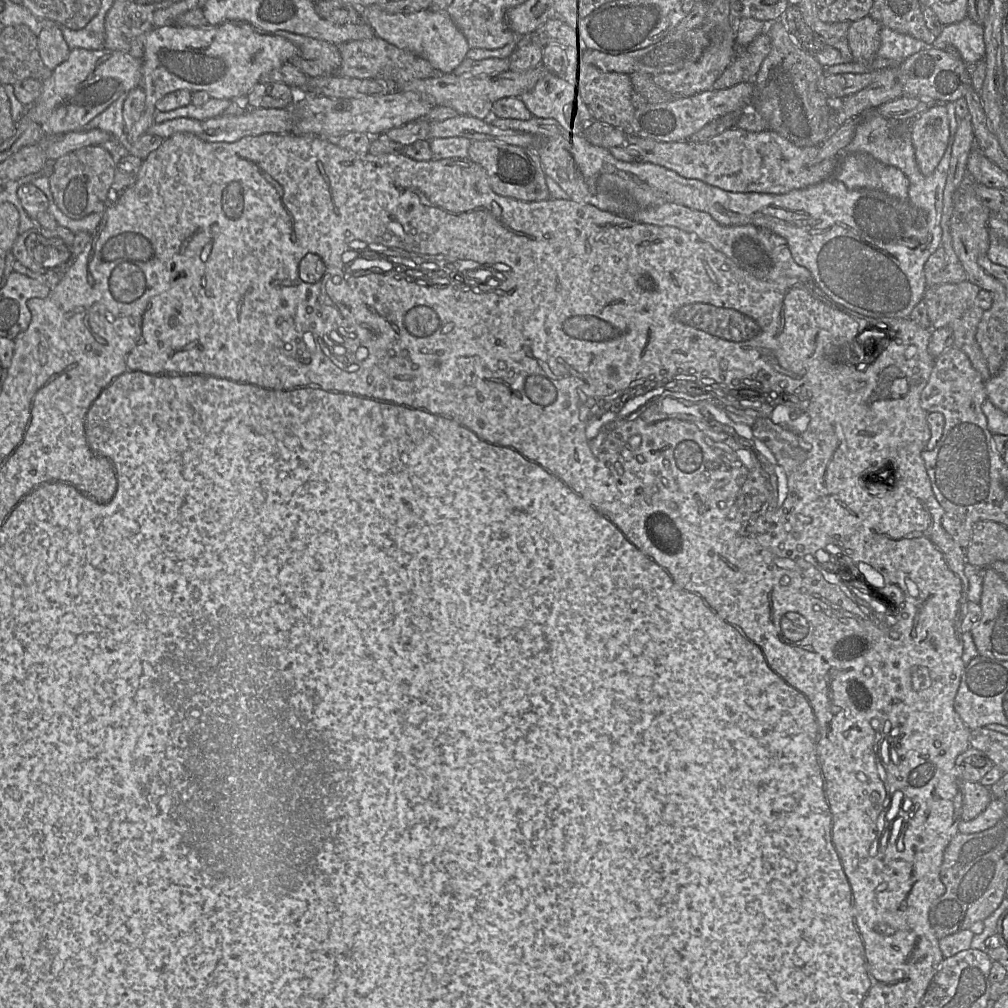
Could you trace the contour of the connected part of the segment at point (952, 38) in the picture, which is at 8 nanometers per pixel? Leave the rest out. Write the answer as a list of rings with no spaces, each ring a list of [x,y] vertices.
[[[966,17],[958,23],[944,26],[931,48],[949,51],[951,55],[960,58],[968,65],[974,66],[985,59],[986,46],[984,41],[984,26]]]

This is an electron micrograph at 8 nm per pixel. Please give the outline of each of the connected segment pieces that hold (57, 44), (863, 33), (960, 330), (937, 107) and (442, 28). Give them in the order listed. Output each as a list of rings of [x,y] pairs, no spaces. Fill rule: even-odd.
[[[59,23],[53,27],[44,28],[37,36],[40,57],[44,66],[51,71],[64,62],[71,51],[58,25]]]
[[[870,16],[851,23],[847,32],[847,39],[855,62],[871,64],[880,47],[882,28]]]
[[[969,280],[960,283],[939,284],[927,288],[923,300],[927,305],[927,314],[931,322],[931,329],[944,326],[951,327],[954,333],[953,346],[964,352],[973,367],[981,374],[985,382],[990,378],[987,362],[976,341],[976,331],[983,316],[982,310],[976,303],[980,288]]]
[[[935,104],[912,123],[915,159],[923,175],[931,175],[947,148],[950,138],[946,104]]]
[[[379,5],[360,8],[361,16],[371,27],[374,36],[377,36],[386,42],[406,51],[409,51],[430,62],[438,73],[452,73],[454,69],[466,58],[471,49],[463,33],[457,28],[450,18],[447,10],[426,9],[414,13],[391,14],[383,11]]]

